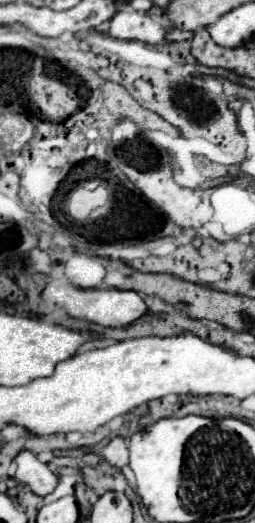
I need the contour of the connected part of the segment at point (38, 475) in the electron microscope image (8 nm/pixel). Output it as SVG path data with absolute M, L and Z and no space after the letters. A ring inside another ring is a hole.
M22 451L18 457L16 457L16 479L20 483L26 483L32 493L44 497L44 495L50 495L56 487L58 487L58 477L54 471L48 469L46 463L38 461L38 457L30 451Z

